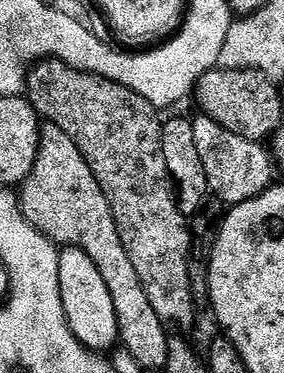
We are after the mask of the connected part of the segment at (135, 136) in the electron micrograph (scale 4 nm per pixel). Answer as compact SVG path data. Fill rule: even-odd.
M52 58L34 63L28 69L27 99L42 121L59 126L79 146L79 154L87 158L87 166L91 166L91 174L95 174L95 182L99 182L111 206L123 250L127 250L127 258L131 258L131 266L135 266L135 274L139 274L139 282L143 282L143 291L155 314L159 314L166 326L191 327L199 312L198 305L193 303L189 277L191 224L179 210L173 181L169 179L161 145L163 120L157 117L158 109L147 98L135 94L135 90L119 86L119 82L111 82L94 72L80 72Z

